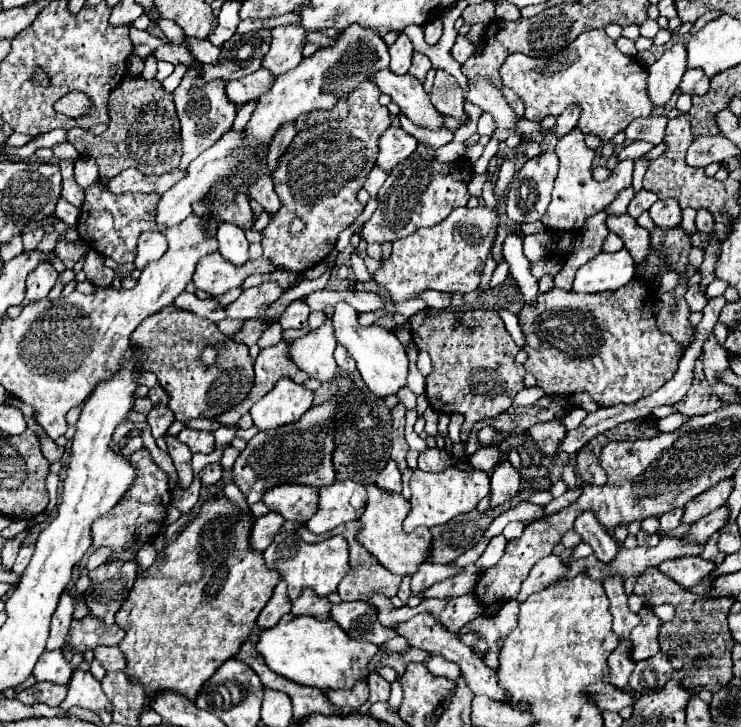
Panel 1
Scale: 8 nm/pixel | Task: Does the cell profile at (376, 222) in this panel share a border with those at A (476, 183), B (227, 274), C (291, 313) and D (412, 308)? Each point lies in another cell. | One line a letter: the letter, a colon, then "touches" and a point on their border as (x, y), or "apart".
A: touches (467, 186)
B: apart
C: apart
D: apart

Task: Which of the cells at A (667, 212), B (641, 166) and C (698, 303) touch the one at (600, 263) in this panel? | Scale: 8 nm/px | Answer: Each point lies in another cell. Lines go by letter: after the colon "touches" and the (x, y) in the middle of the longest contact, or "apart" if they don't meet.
A: apart
B: apart
C: apart

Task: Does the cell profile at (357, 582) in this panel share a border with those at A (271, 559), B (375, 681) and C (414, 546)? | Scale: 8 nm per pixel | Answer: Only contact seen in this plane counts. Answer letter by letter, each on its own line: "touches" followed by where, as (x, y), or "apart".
A: touches (326, 539)
B: apart
C: touches (372, 553)

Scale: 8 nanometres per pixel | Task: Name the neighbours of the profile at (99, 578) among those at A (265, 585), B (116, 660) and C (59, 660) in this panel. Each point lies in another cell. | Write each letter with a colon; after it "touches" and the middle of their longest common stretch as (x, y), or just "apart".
A: touches (125, 599)
B: apart
C: apart

